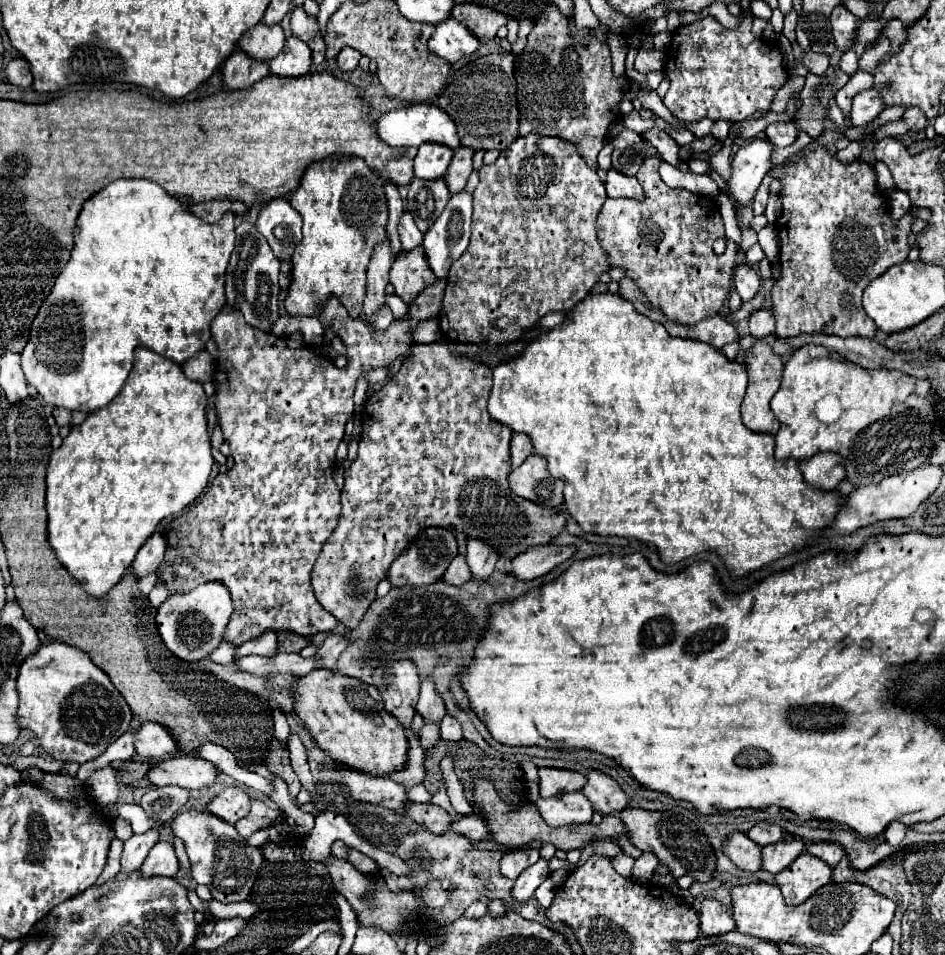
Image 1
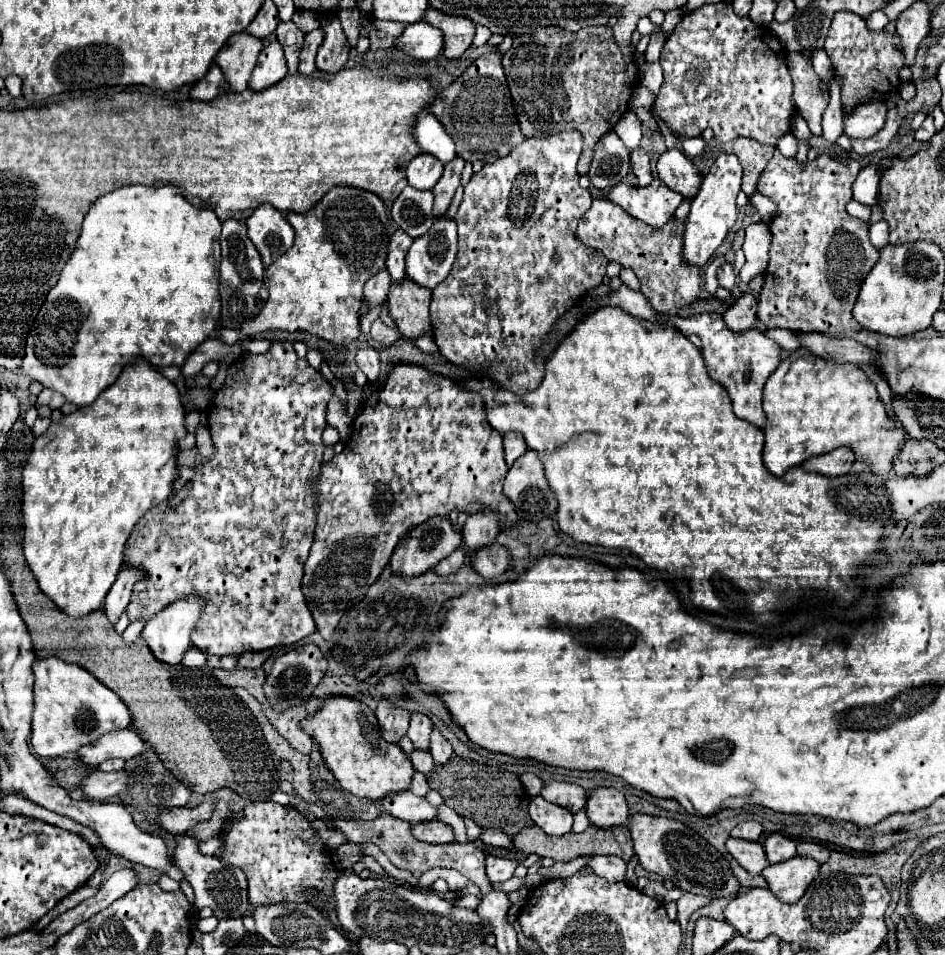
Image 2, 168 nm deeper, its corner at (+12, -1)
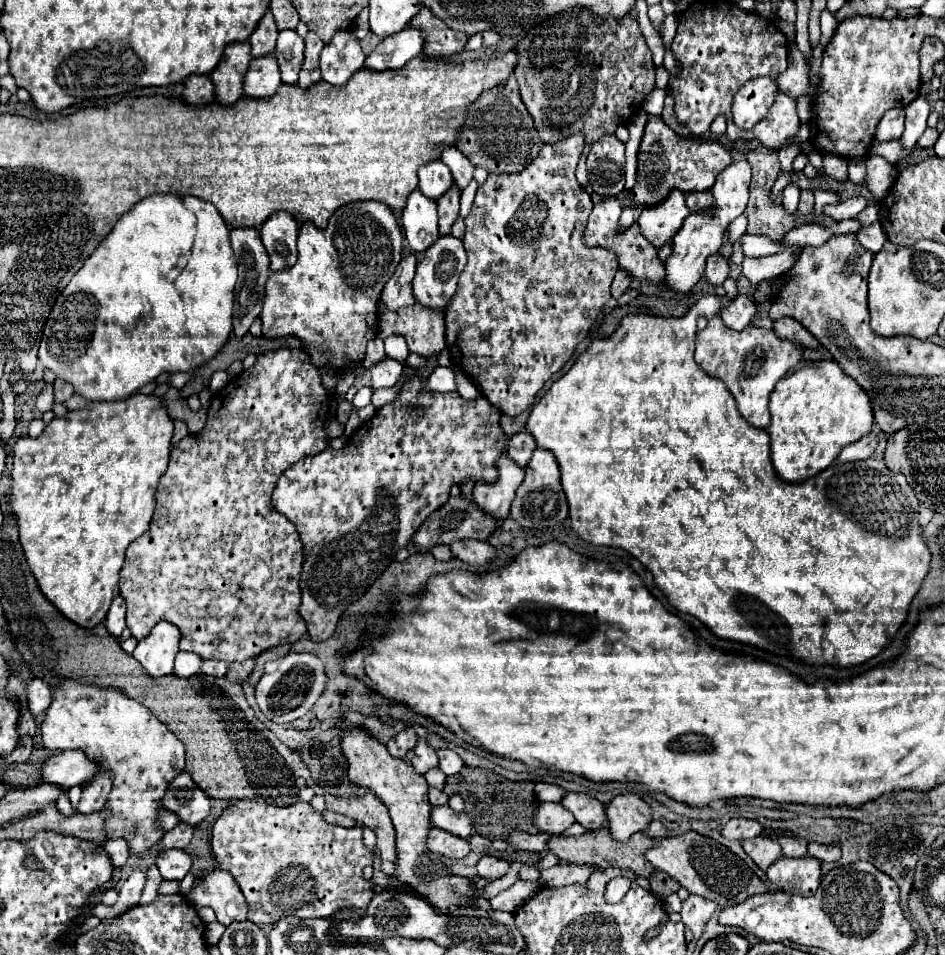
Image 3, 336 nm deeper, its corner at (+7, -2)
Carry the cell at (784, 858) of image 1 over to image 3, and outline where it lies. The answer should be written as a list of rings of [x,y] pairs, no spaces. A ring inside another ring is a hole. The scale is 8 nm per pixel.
[[[784,836],[784,838],[778,838],[782,850],[784,850],[784,856],[806,856],[806,846],[808,842],[804,838],[792,838],[792,836]]]

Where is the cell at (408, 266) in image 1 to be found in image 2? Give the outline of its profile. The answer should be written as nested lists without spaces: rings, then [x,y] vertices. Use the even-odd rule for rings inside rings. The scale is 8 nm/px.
[[[397,281],[391,283],[387,305],[389,315],[397,323],[397,329],[403,337],[415,339],[419,333],[429,333],[429,301],[431,301],[431,289],[423,289],[421,285],[415,285],[415,281]]]

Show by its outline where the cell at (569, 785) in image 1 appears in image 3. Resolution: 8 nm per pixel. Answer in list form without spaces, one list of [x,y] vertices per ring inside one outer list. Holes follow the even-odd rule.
[[[568,792],[564,796],[562,804],[574,814],[576,822],[582,824],[586,830],[598,830],[598,828],[606,826],[606,822],[608,822],[604,804],[600,804],[598,800],[586,796],[586,794]]]

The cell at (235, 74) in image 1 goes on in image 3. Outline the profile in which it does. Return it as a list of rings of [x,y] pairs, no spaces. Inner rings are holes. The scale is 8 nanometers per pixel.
[[[192,76],[186,78],[184,82],[184,92],[182,92],[184,102],[192,106],[204,106],[214,102],[214,84],[208,76]]]

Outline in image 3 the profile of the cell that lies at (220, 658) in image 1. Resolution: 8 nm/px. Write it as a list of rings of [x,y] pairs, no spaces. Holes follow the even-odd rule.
[[[178,652],[176,660],[174,660],[174,674],[178,678],[190,678],[194,674],[198,674],[200,670],[200,664],[202,664],[202,658],[198,654],[192,654],[192,652]]]

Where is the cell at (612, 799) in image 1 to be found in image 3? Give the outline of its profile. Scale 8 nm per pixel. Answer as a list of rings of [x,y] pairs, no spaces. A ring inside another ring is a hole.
[[[624,794],[616,796],[608,806],[608,828],[612,836],[620,842],[630,840],[632,834],[642,832],[652,822],[650,806],[636,794]]]

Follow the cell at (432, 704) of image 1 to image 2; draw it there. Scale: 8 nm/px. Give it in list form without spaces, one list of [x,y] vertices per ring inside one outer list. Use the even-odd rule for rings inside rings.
[[[411,713],[411,721],[409,721],[409,731],[407,737],[413,741],[413,745],[417,749],[429,749],[429,735],[431,735],[433,723],[427,715],[421,713]]]

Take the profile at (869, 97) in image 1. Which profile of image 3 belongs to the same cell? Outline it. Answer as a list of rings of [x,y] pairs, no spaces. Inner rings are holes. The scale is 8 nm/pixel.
[[[894,108],[894,110],[888,110],[884,114],[884,118],[880,120],[880,124],[876,128],[876,140],[878,142],[896,140],[902,136],[902,132],[904,132],[904,110]]]

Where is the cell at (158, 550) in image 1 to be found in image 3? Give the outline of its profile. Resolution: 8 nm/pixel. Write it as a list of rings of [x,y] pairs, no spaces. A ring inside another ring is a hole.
[[[116,596],[110,610],[108,610],[108,616],[106,616],[106,630],[114,636],[114,638],[120,638],[124,628],[126,628],[126,620],[124,620],[124,614],[126,614],[126,606],[124,606],[124,598]]]

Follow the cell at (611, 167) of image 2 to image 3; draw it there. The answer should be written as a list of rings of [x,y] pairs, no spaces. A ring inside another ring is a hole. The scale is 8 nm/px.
[[[614,134],[592,144],[586,166],[590,186],[596,194],[608,198],[624,192],[624,144]]]

